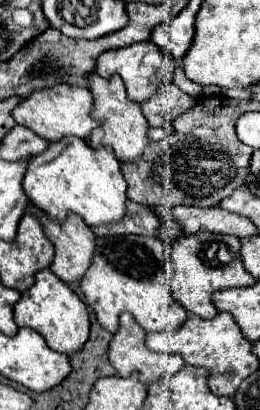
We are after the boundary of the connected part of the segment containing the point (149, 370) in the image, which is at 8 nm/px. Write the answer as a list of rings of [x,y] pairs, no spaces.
[[[122,313],[120,315],[120,329],[118,333],[114,335],[112,343],[110,343],[110,349],[108,349],[108,357],[110,357],[110,363],[114,365],[114,369],[118,371],[120,377],[130,377],[132,373],[140,373],[140,381],[142,383],[152,383],[152,381],[158,381],[160,377],[166,377],[166,375],[176,375],[182,367],[184,367],[184,361],[178,357],[178,355],[170,355],[170,353],[154,353],[146,347],[146,331],[134,321],[132,315],[128,313]]]

